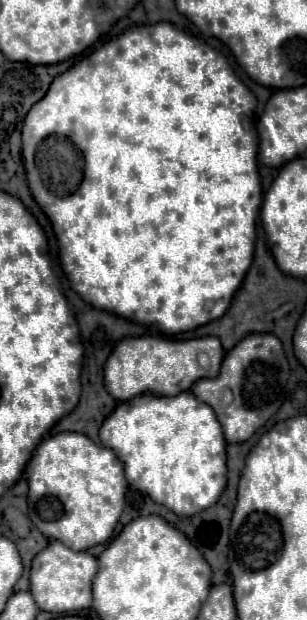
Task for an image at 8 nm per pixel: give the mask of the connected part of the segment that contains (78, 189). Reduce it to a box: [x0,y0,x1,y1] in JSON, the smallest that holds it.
[22,22,262,336]

